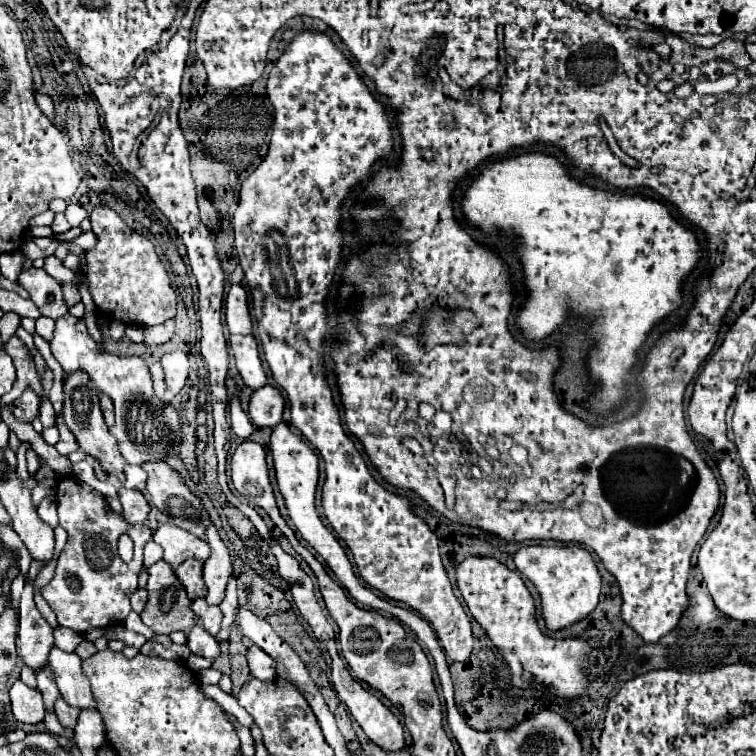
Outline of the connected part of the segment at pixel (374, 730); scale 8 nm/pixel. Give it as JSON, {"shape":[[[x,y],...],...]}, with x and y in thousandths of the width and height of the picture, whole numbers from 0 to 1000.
{"shape":[[[440,873],[438,881],[438,899],[440,907],[448,918],[448,923],[459,931],[462,942],[467,944],[467,950],[472,952],[472,958],[480,963],[480,968],[485,971],[485,976],[491,981],[496,981],[499,987],[504,987],[507,992],[530,992],[536,987],[536,974],[533,974],[533,960],[528,958],[528,952],[522,950],[522,944],[499,923],[493,921],[488,913],[483,913],[478,905],[472,905],[472,899],[464,894],[464,889],[459,886],[459,878],[454,873]]]}

